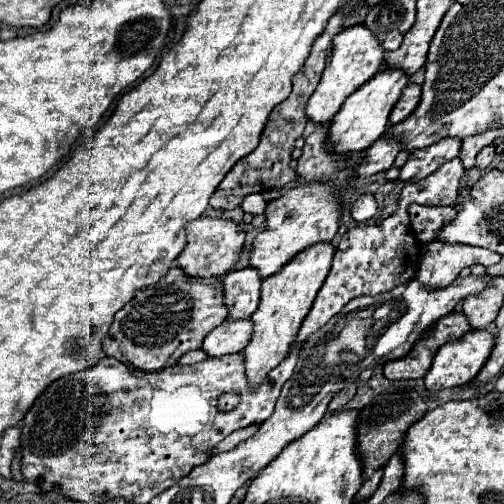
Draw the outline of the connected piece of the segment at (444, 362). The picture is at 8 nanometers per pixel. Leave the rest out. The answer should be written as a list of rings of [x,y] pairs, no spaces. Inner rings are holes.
[[[470,330],[468,334],[460,336],[458,340],[452,340],[448,344],[444,344],[436,352],[432,368],[424,376],[426,388],[430,392],[438,392],[438,390],[444,390],[444,388],[454,388],[454,386],[462,386],[462,384],[470,382],[472,378],[476,378],[476,374],[486,364],[486,358],[490,356],[492,348],[494,348],[494,336],[488,330]]]

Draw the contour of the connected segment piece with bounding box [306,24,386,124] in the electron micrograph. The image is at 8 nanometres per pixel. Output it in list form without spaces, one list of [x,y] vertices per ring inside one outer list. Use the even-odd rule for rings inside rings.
[[[354,24],[350,28],[344,28],[332,40],[332,56],[328,58],[320,84],[316,86],[316,90],[312,92],[312,96],[308,100],[306,116],[316,124],[330,122],[336,116],[336,112],[340,110],[340,106],[344,104],[344,100],[382,68],[384,54],[386,52],[382,50],[378,38],[374,38],[374,34],[364,24]]]

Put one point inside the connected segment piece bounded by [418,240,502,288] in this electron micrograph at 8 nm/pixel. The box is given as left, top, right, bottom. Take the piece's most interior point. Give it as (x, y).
(441, 263)

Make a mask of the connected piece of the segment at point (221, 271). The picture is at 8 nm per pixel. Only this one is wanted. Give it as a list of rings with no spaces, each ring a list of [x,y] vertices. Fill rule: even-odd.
[[[198,218],[196,222],[188,224],[188,244],[178,256],[180,268],[188,276],[200,276],[200,278],[222,278],[228,274],[228,270],[240,260],[242,248],[244,248],[246,232],[240,224],[234,220],[224,218]]]

